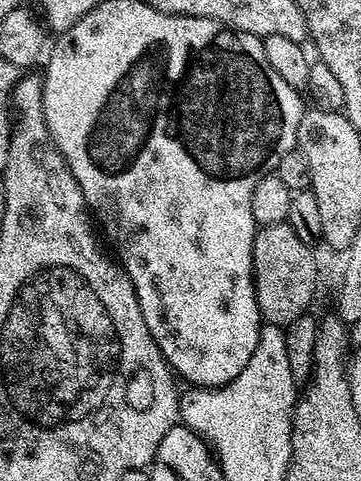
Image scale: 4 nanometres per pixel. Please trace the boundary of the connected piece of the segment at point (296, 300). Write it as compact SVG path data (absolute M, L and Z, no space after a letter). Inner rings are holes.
M287 223L262 225L253 244L253 286L262 322L282 327L305 313L317 293L317 257L314 246L303 243Z

